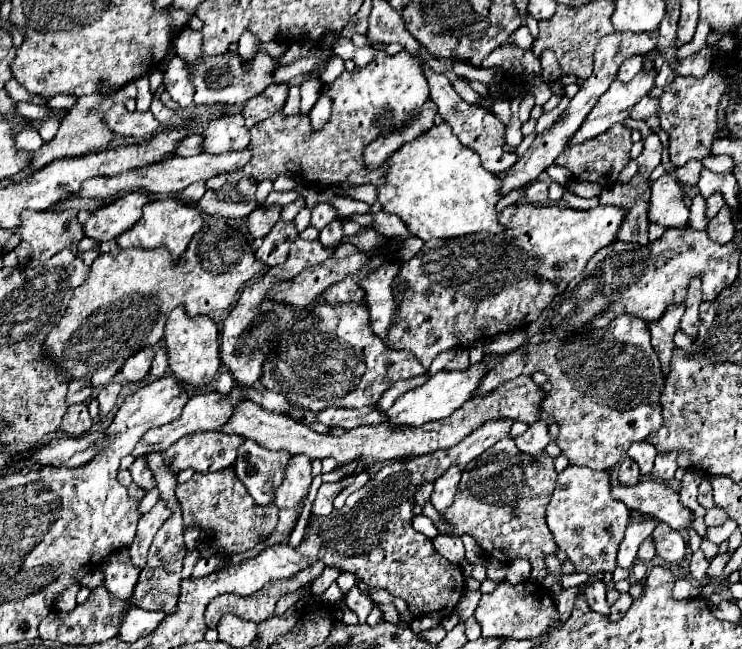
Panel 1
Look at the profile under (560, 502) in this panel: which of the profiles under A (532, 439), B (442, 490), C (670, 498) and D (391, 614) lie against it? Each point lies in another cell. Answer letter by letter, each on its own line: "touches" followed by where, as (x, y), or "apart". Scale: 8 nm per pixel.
A: apart
B: apart
C: touches (618, 499)
D: apart

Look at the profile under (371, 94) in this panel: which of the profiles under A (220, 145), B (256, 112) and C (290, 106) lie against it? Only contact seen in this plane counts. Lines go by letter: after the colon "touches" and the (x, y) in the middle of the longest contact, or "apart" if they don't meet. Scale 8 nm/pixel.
A: touches (249, 137)
B: touches (264, 119)
C: touches (287, 116)

